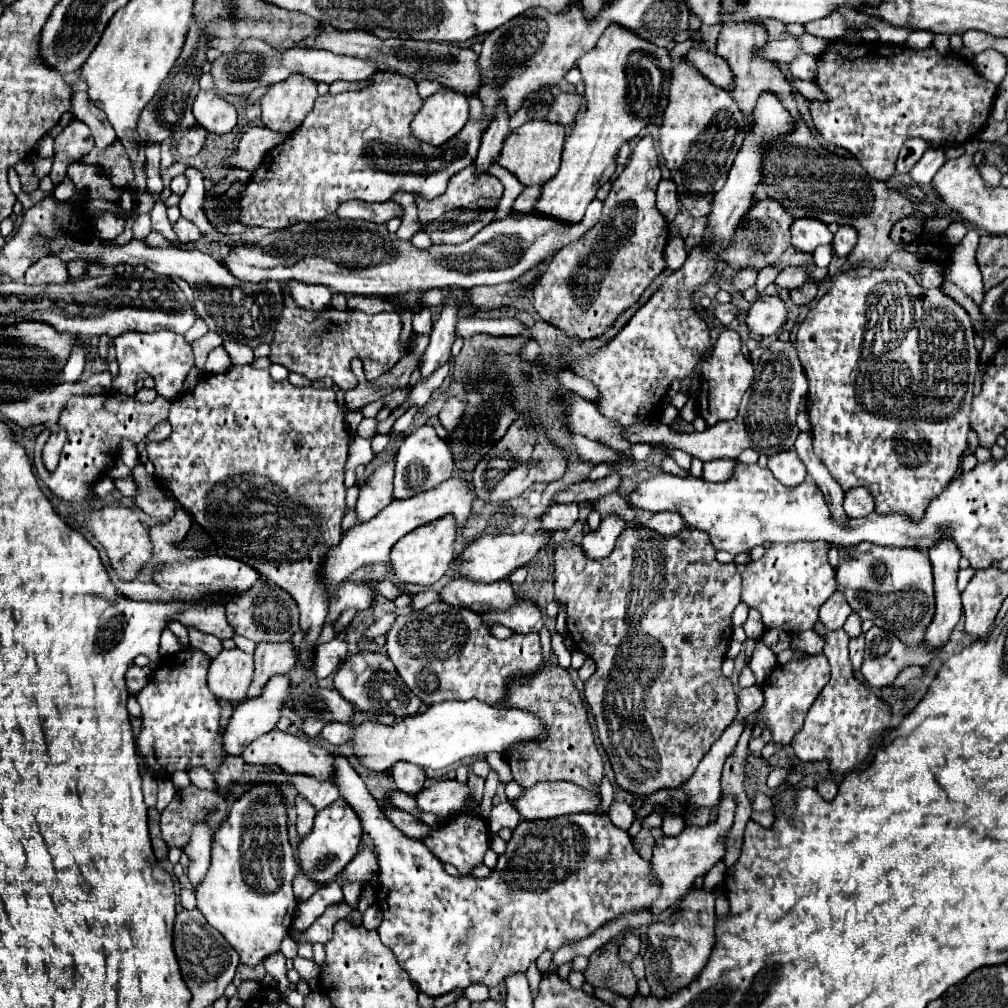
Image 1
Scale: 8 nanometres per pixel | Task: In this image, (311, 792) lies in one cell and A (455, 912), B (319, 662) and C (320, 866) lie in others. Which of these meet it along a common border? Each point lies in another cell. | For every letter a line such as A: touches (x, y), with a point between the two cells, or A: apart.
A: touches (337, 788)
B: apart
C: touches (329, 805)

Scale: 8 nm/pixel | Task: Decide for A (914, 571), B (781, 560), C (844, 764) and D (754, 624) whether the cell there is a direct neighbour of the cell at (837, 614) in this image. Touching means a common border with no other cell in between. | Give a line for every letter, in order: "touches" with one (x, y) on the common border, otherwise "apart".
A: touches (845, 599)
B: touches (823, 603)
C: touches (826, 628)
D: apart

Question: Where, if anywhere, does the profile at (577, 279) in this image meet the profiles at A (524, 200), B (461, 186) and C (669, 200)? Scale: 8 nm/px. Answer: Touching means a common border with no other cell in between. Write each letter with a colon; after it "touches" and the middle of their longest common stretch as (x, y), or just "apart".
A: apart
B: apart
C: touches (656, 207)

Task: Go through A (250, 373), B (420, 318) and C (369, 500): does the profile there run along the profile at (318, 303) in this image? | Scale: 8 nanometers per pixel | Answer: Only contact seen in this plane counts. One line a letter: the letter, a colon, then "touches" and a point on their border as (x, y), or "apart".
A: apart
B: apart
C: apart

